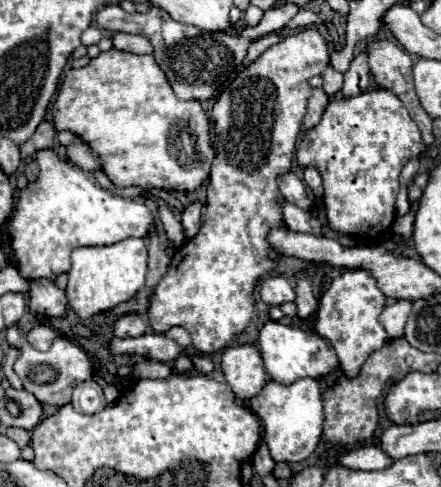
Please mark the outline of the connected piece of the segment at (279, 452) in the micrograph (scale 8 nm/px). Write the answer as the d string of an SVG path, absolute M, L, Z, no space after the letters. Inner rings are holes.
M300 378L288 386L270 380L264 390L248 402L250 410L264 424L264 442L276 462L306 460L320 442L324 408L320 400L320 384L314 378Z

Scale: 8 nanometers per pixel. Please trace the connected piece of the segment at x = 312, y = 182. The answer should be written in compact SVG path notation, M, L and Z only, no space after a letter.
M314 166L304 168L304 182L314 192L316 200L320 202L320 198L322 198L322 178L320 178L320 172Z

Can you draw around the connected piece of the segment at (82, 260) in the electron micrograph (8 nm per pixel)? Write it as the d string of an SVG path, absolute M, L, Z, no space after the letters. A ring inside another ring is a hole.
M126 238L110 246L82 246L72 252L72 268L68 272L66 296L70 308L80 318L92 318L116 304L130 300L146 280L148 248L144 238Z

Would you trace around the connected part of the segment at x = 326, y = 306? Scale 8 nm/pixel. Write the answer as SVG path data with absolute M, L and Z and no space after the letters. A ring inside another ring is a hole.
M348 270L334 278L330 288L322 294L318 306L316 332L326 338L340 358L342 372L354 376L364 360L388 340L386 330L378 322L380 312L384 310L386 296L376 286L376 280L366 270Z

